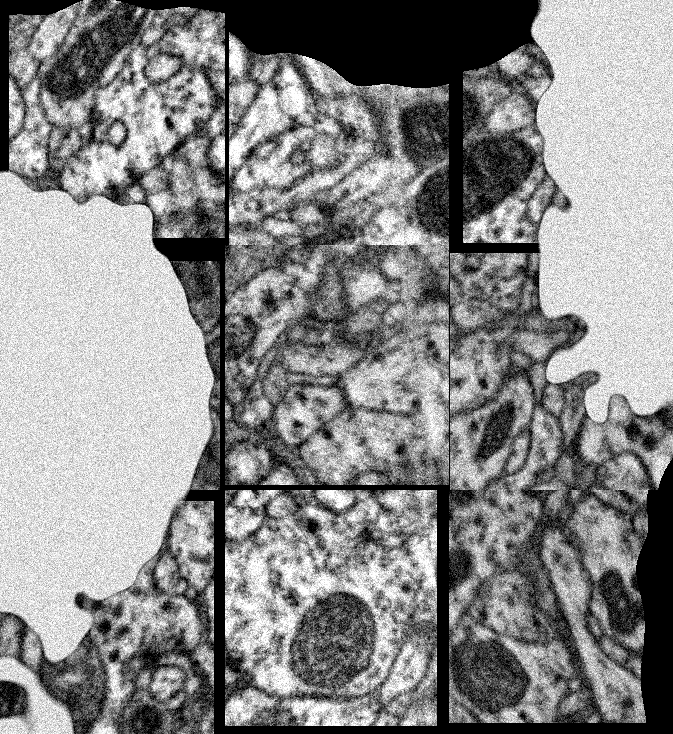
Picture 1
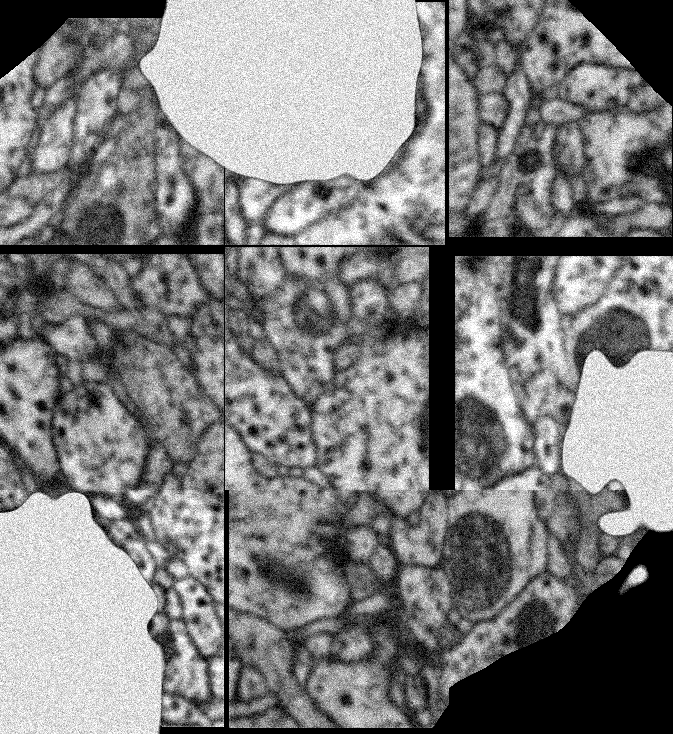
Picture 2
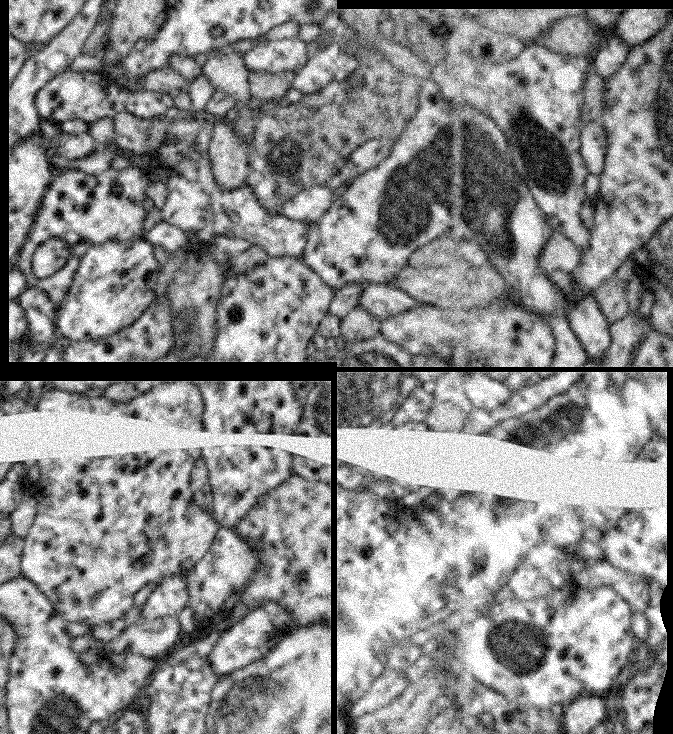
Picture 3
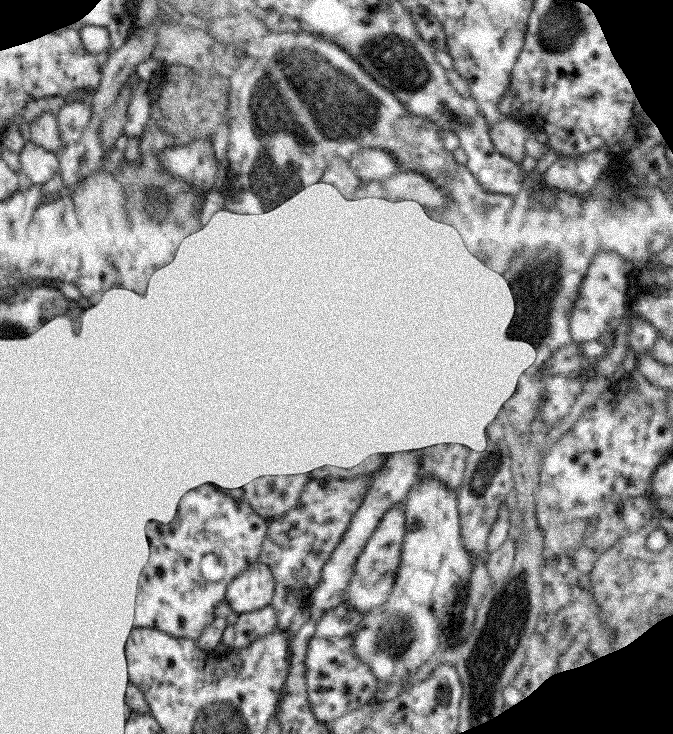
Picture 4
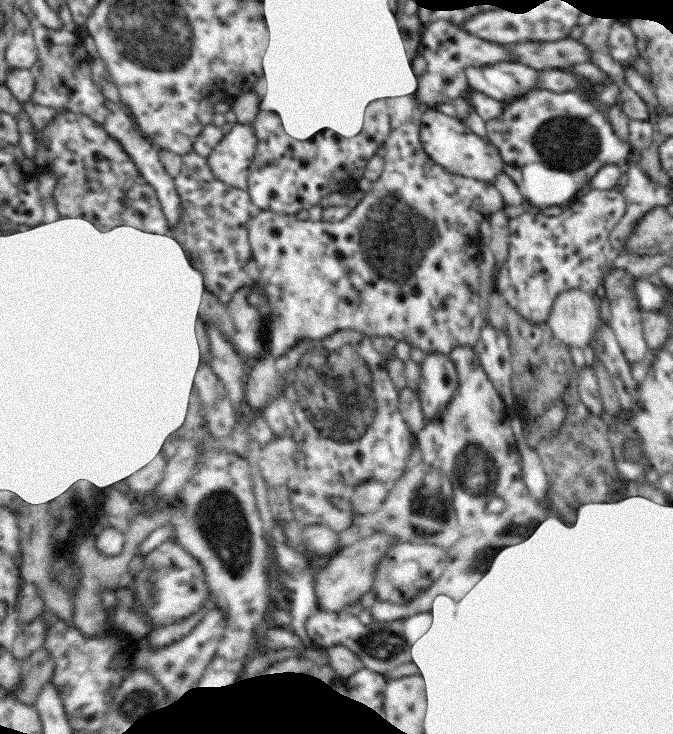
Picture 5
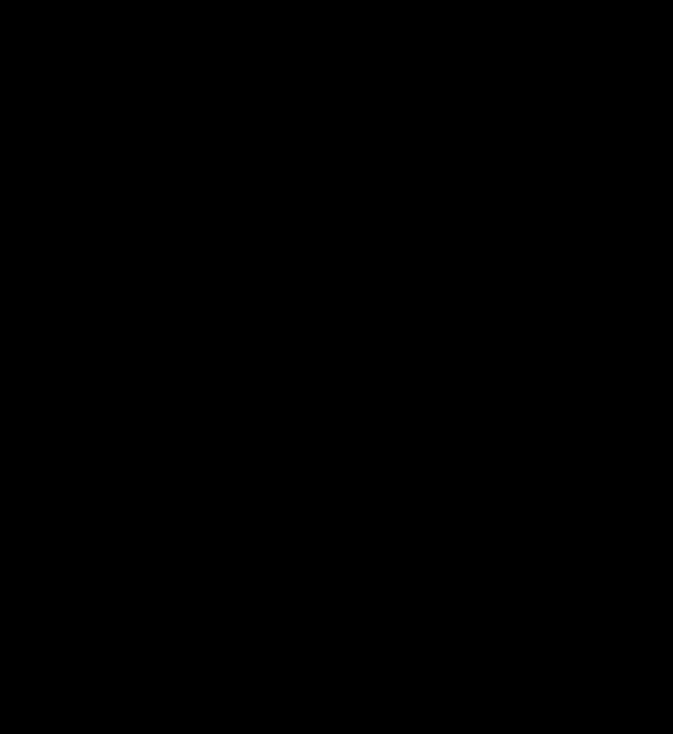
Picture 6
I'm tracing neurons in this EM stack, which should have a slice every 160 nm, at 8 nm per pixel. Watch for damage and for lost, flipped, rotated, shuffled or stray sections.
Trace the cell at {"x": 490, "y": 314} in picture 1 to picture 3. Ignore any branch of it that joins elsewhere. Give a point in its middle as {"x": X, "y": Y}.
{"x": 561, "y": 253}

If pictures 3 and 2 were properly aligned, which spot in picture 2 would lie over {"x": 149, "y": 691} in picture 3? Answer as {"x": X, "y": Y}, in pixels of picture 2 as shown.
{"x": 414, "y": 619}

